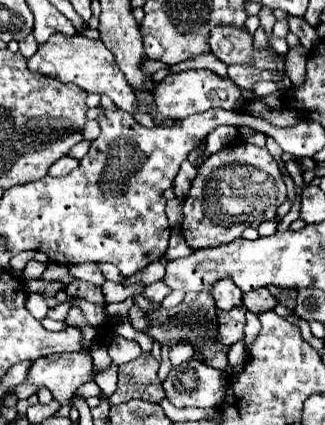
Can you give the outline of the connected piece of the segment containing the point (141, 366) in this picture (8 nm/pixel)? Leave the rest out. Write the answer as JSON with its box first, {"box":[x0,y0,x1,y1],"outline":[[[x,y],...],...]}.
{"box":[109,355,165,405],"outline":[[[141,355],[127,365],[119,365],[117,391],[111,395],[109,403],[119,405],[129,399],[159,403],[165,393],[161,381],[157,379],[157,369],[159,363],[153,359],[153,355]]]}

